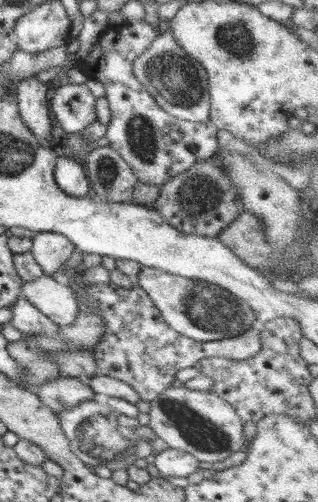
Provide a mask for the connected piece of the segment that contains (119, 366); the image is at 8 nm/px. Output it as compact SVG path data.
M112 281L108 284L88 285L83 292L102 315L106 330L103 338L93 348L94 360L99 373L121 380L138 391L140 398L149 402L162 394L176 378L181 368L197 366L203 358L224 357L228 360L245 361L260 352L260 326L242 334L214 339L213 341L196 341L170 328L147 292L135 284L132 288L122 288Z

